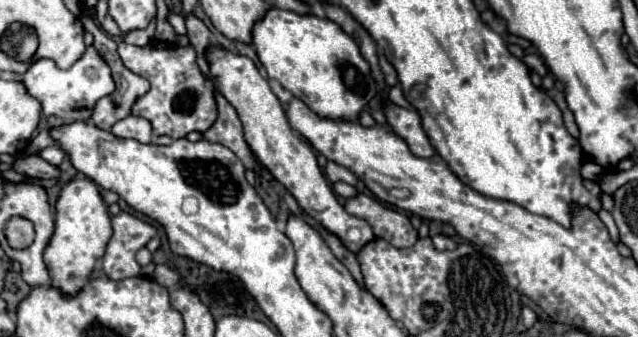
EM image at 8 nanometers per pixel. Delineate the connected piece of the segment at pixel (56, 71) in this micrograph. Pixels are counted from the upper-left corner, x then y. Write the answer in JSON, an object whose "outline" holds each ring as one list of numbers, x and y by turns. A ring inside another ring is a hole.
{"outline":[[93,45,85,49,81,59,75,61,69,69,59,69,51,59,37,59,31,63,27,73,23,75,25,87,33,97,37,97,43,105,43,113,47,117,55,117,55,121,89,121,93,115,93,107,101,97,107,97,115,91,115,81,107,61,97,53]]}

